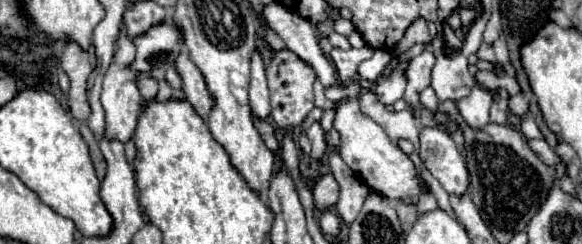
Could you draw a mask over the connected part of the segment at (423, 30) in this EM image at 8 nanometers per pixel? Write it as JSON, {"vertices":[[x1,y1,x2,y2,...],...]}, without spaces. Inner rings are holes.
{"vertices":[[421,18,409,26,409,30,405,32,403,40,397,46,397,52,409,50,415,44,431,44,431,34,429,34,428,24,425,20,421,20]]}

